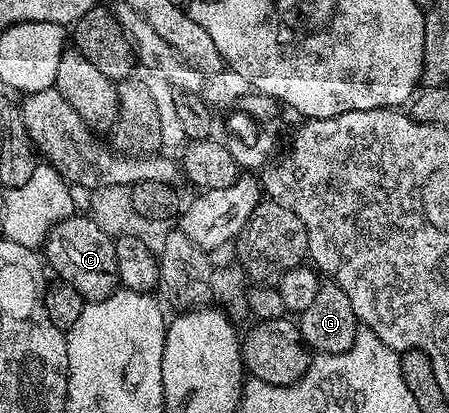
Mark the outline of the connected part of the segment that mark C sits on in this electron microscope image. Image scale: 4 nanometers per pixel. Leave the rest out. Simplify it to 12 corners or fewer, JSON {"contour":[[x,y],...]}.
{"contour":[[60,218],[45,262],[87,302],[120,289],[115,238]]}

